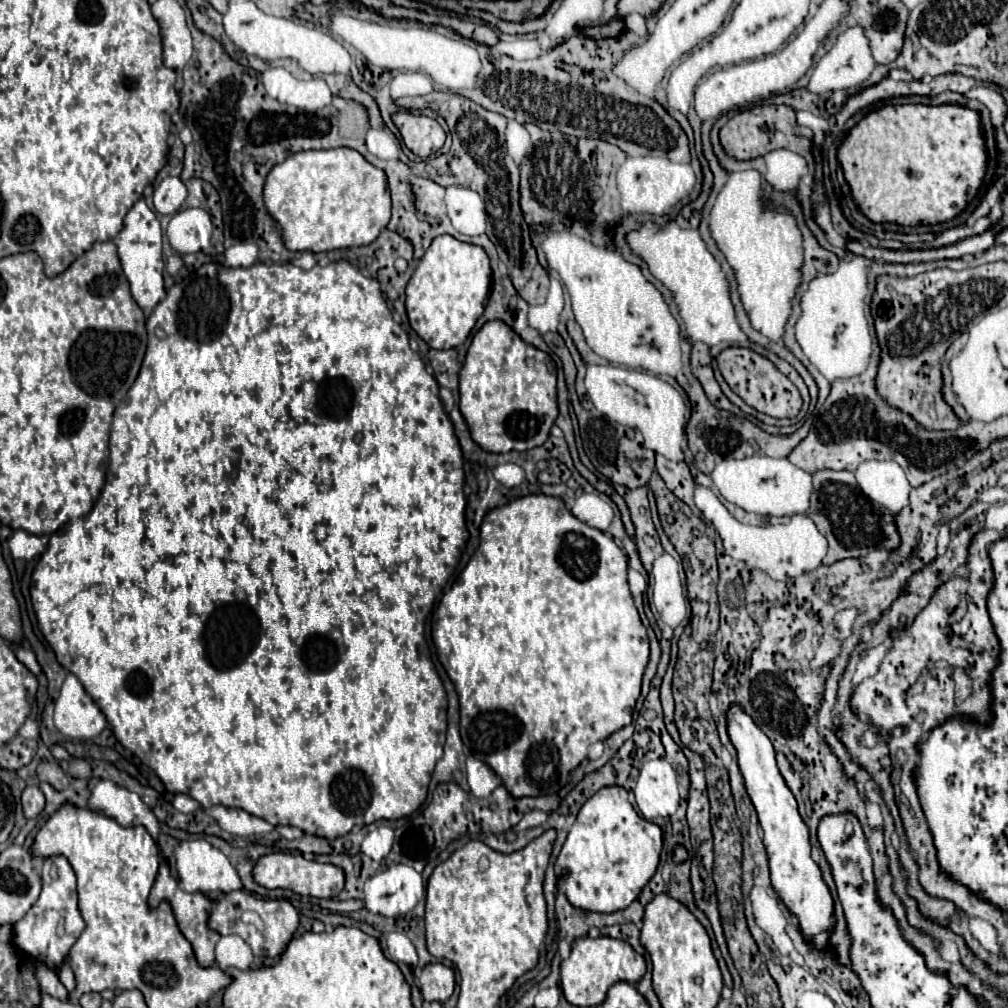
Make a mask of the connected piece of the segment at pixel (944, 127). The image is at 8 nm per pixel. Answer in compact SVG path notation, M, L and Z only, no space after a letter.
M948 104L882 106L864 116L850 130L848 138L838 148L838 162L854 202L868 220L876 224L894 222L900 226L946 222L966 208L970 196L976 196L986 172L986 150L980 132L980 116L974 110Z

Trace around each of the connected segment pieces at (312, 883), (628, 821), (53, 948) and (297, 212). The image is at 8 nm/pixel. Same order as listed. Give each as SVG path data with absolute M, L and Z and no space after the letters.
M272 852L262 858L258 858L254 866L254 882L264 888L286 888L302 896L314 896L314 898L336 898L344 888L344 872L342 868L334 864L320 864L304 860L300 854L288 854L288 852Z
M620 786L600 788L578 812L556 860L556 878L574 908L616 912L630 906L654 876L662 850L662 830L636 814Z
M64 856L46 858L42 866L42 892L36 904L28 910L28 916L14 926L14 942L28 956L42 960L44 964L58 966L64 962L70 946L76 942L80 932L84 930L84 918L78 908L78 892L76 892L76 874L70 862Z
M352 148L304 150L288 156L266 176L264 206L280 226L284 246L294 252L366 246L390 222L390 190L384 172Z

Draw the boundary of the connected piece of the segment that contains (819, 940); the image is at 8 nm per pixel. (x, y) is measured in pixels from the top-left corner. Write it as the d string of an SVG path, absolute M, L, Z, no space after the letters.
M732 704L728 710L728 736L738 752L738 766L744 778L748 796L756 808L760 828L764 832L764 846L770 860L770 878L778 896L784 900L788 910L798 918L802 932L814 942L820 950L828 944L828 934L834 926L832 914L832 896L828 886L822 880L818 864L810 858L810 840L808 828L798 814L794 794L786 786L784 778L778 772L774 748L768 736L754 724L754 720L738 706Z

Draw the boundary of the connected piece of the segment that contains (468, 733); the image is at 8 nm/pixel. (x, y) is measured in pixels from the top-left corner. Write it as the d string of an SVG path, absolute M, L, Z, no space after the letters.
M530 494L518 498L504 508L494 508L486 514L480 526L480 546L460 578L444 592L432 616L432 640L438 652L438 660L444 666L448 678L454 682L460 710L460 736L470 754L484 760L502 780L512 798L536 798L560 792L570 772L588 758L588 750L594 742L602 742L620 728L630 724L630 714L640 696L640 682L648 664L648 634L634 606L632 594L626 582L628 558L604 532L580 522L560 498L546 494Z

